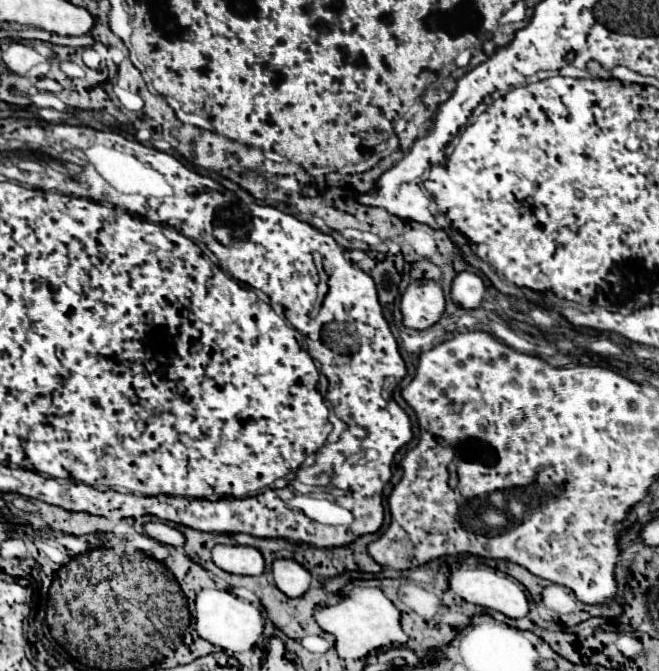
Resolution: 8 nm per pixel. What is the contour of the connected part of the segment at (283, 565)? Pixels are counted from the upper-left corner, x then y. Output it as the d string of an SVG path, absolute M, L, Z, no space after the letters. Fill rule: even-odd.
M275 560L271 574L275 586L287 598L301 598L311 586L311 574L305 572L305 568L301 568L295 560Z

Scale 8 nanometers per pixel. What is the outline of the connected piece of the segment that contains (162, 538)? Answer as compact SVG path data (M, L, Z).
M147 522L145 524L145 534L151 536L153 540L165 544L165 546L181 546L185 544L185 536L181 536L181 532L165 522Z

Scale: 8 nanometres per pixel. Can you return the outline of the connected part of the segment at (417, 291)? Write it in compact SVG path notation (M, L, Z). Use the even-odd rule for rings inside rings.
M413 280L401 296L403 324L413 330L425 330L433 326L445 310L443 288L435 280Z

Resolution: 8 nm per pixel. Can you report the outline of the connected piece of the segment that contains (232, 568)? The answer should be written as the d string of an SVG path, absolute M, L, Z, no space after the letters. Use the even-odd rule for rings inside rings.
M217 544L211 550L215 566L229 574L257 576L263 572L263 556L251 546L223 546Z

